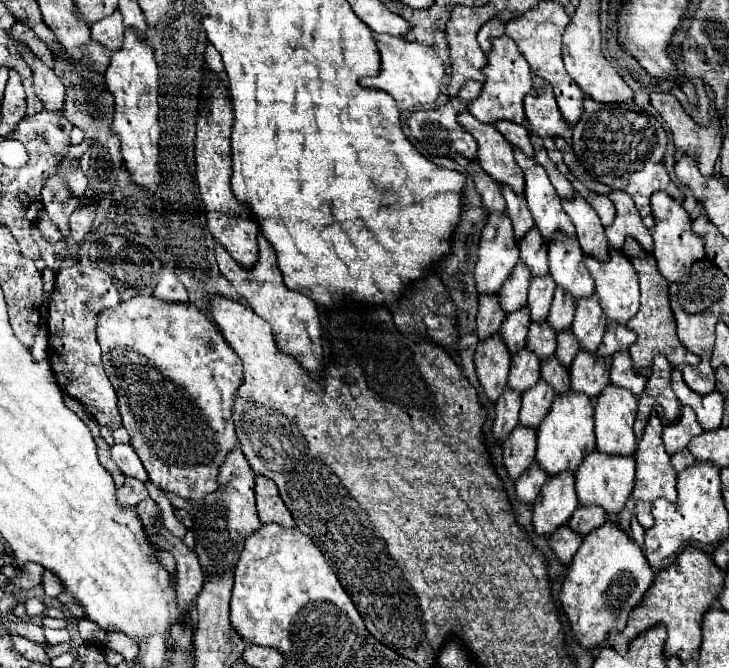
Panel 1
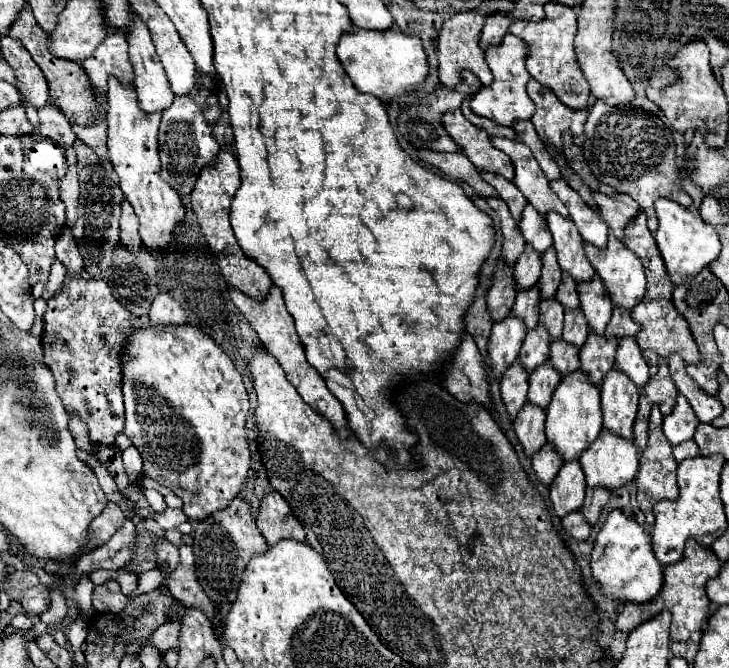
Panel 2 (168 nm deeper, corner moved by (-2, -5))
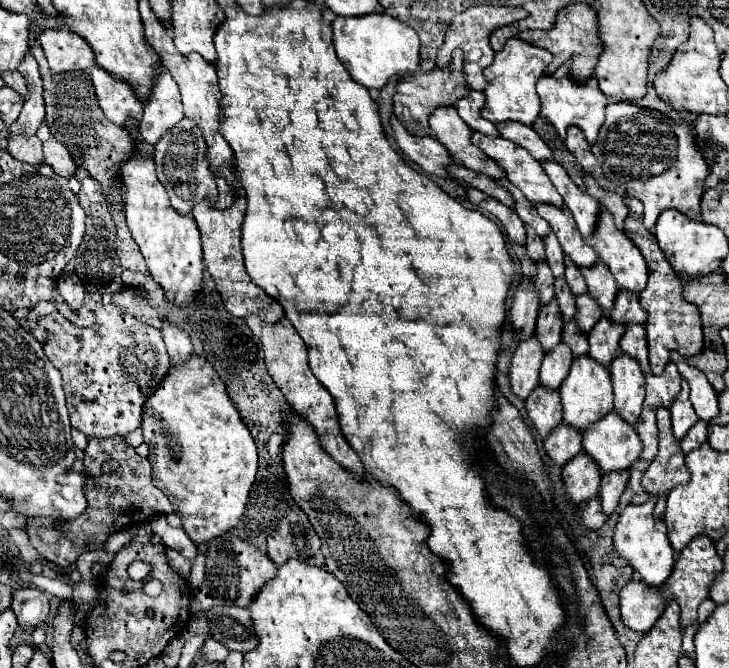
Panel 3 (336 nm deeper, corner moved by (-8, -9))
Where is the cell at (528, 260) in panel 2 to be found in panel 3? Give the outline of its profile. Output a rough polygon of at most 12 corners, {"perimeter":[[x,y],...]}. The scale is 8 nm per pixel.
{"perimeter":[[528,231],[526,251],[528,257],[538,263],[544,255],[544,241]]}

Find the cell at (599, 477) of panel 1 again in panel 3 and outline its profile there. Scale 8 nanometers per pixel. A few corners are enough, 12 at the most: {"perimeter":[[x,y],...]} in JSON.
{"perimeter":[[614,411],[584,435],[602,475],[626,471],[642,443]]}

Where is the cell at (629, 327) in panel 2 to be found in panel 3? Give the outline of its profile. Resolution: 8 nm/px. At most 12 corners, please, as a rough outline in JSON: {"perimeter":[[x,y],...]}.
{"perimeter":[[620,291],[614,303],[616,325],[646,323],[638,295]]}

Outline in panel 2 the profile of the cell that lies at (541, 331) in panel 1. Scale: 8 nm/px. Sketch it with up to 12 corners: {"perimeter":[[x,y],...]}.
{"perimeter":[[540,301],[540,323],[552,339],[562,337],[564,307]]}

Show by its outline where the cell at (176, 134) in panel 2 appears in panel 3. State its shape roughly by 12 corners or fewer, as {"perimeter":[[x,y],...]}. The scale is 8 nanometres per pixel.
{"perimeter":[[184,117],[154,163],[176,211],[216,203],[202,129]]}

